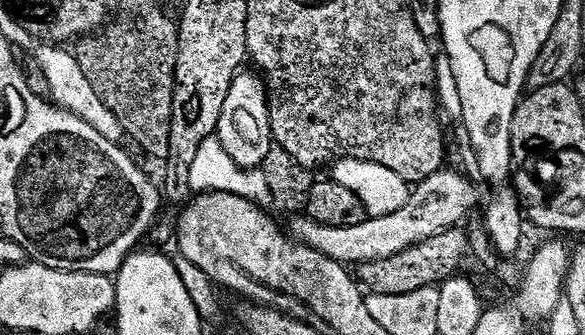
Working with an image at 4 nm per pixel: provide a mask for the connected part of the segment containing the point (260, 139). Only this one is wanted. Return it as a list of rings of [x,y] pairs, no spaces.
[[[249,71],[239,72],[232,82],[232,90],[228,90],[228,99],[224,102],[224,114],[220,114],[216,139],[222,143],[224,150],[228,150],[228,158],[232,158],[232,162],[245,169],[261,169],[262,163],[270,156],[270,148],[272,149],[270,98],[266,94],[266,85],[261,75]]]

